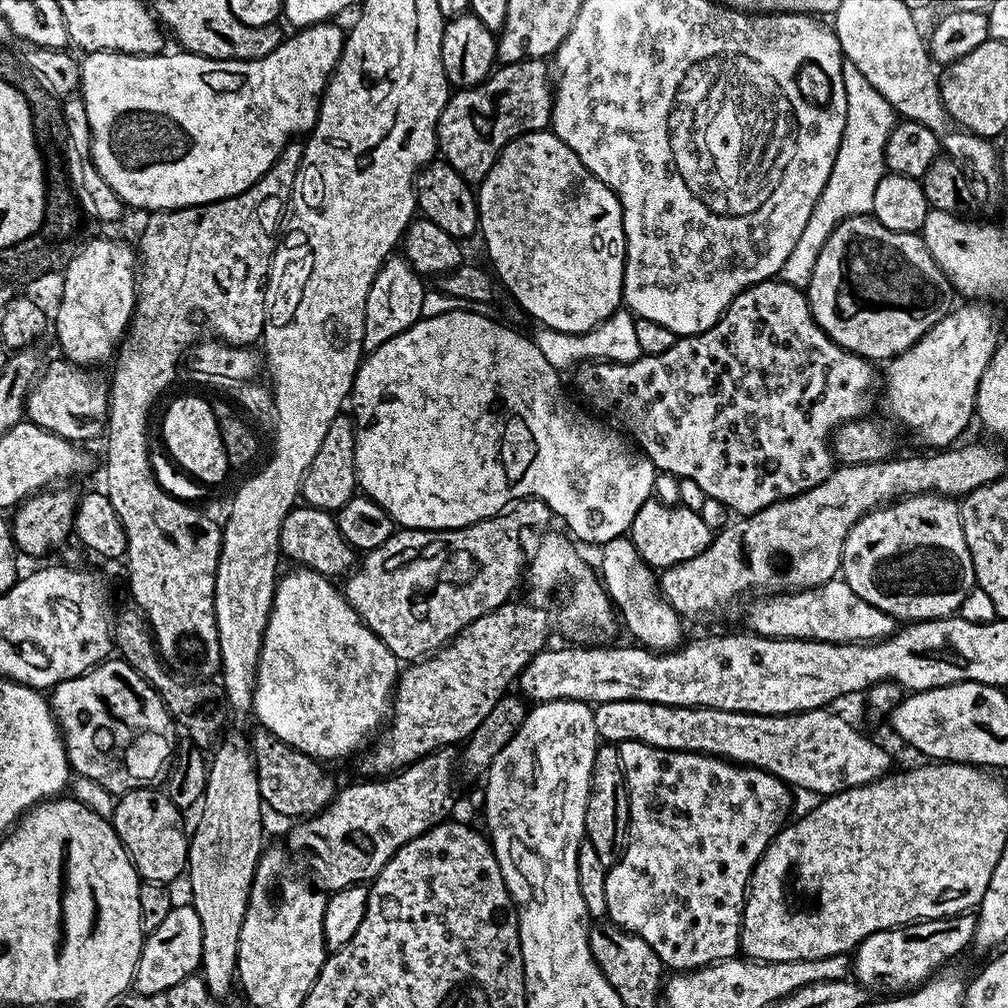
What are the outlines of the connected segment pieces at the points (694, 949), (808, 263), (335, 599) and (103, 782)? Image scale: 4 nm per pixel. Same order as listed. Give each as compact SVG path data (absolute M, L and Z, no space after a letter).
M627 740L619 744L620 757L622 758L622 770L626 778L626 786L628 787L628 839L626 847L619 860L608 868L606 874L606 916L611 923L617 924L620 928L626 929L627 932L633 932L638 938L642 938L642 942L646 942L654 950L654 954L658 954L658 958L663 962L665 969L675 970L677 973L690 972L693 968L705 968L707 964L716 964L719 960L731 960L740 952L740 927L742 926L742 918L744 917L744 899L748 896L748 882L752 879L752 872L756 868L757 862L762 858L762 854L768 849L768 844L775 836L780 833L786 821L789 819L788 811L792 808L793 789L785 784L774 774L763 772L760 768L745 766L742 764L734 764L731 760L726 760L718 756L706 756L703 752L675 752L669 748L659 748L658 746L650 746L643 744L637 740Z
M848 61L843 64L843 88L847 96L846 127L843 130L838 154L835 155L830 178L827 179L820 200L811 211L801 237L798 238L798 242L795 243L778 273L779 279L801 290L807 289L818 254L825 245L826 238L837 225L846 217L871 213L878 182L886 174L884 167L886 138L892 133L893 126L898 120L886 98L878 93L878 90L874 90L858 70L858 66Z
M303 566L291 570L293 572L279 577L272 599L272 613L264 630L260 661L256 667L252 712L260 719L259 727L270 729L275 736L282 738L282 742L307 756L328 761L335 756L350 755L368 735L371 737L385 723L396 687L398 661L396 655L368 629L364 619L348 605L343 591L337 585L335 588L329 577Z
M109 658L88 672L57 684L50 692L50 707L60 729L71 771L98 782L98 786L107 792L119 794L151 785L155 781L152 779L160 771L161 775L173 759L172 747L176 744L178 725L146 678L124 660Z

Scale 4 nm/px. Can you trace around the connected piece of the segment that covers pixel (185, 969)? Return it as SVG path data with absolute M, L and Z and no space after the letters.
M177 903L166 914L166 919L158 926L158 930L147 933L144 945L138 958L135 983L140 984L139 991L161 992L170 986L178 986L187 976L193 975L199 969L202 958L202 922L191 903Z

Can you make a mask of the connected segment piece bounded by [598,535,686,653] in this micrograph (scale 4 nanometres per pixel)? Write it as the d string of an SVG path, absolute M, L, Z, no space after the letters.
M622 535L606 542L599 549L600 564L598 575L604 581L604 588L618 613L619 619L628 627L635 643L641 648L651 648L654 652L671 652L685 643L685 621L677 614L668 601L660 595L658 576L654 569L638 554L634 542Z

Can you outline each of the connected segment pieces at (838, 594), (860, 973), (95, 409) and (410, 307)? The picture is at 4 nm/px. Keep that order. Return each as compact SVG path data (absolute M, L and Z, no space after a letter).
M833 578L817 588L805 588L791 594L764 594L753 600L756 601L748 608L747 627L758 636L775 636L781 640L828 640L832 644L855 644L883 640L898 628L897 621L890 614L858 598L858 594L850 590L843 578Z
M960 912L957 916L943 916L937 920L918 920L915 924L875 932L854 949L855 979L869 990L908 990L920 986L935 973L932 972L935 968L942 967L951 956L958 955L968 943L971 945L975 935L976 916L972 912Z
M57 358L49 368L47 365L28 392L24 403L27 420L64 440L81 442L80 440L92 440L95 436L103 437L108 422L110 388L105 377L103 380L92 372L95 371L63 358Z
M393 254L385 260L378 270L374 282L370 286L370 294L366 294L366 310L364 311L364 351L373 352L378 346L390 342L398 334L402 334L410 326L422 319L422 302L426 295L425 281L419 272L415 272L403 255Z

